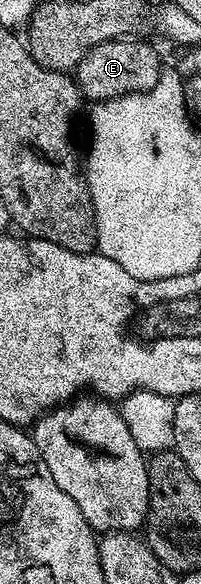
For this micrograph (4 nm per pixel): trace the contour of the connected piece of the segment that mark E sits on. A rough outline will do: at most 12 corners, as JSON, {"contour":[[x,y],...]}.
{"contour":[[103,41],[77,62],[86,100],[150,91],[163,70],[151,44]]}

